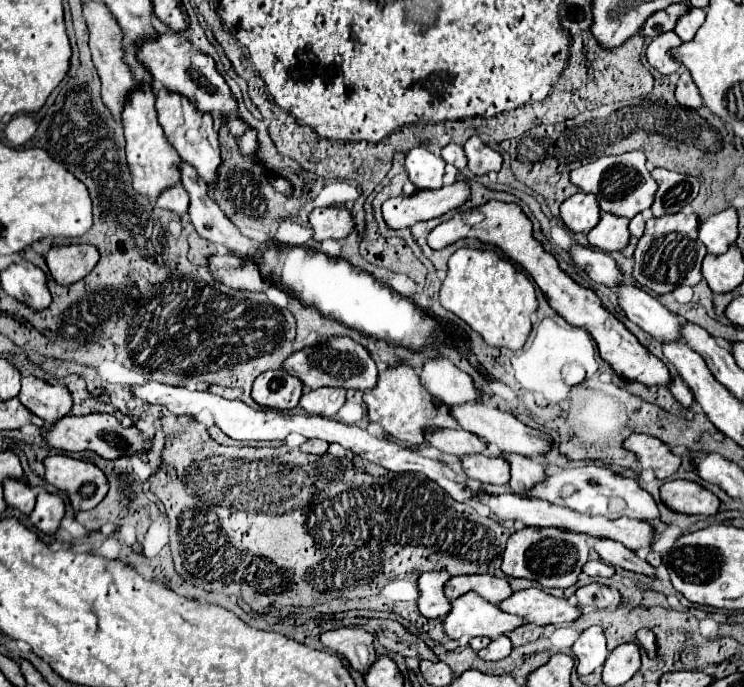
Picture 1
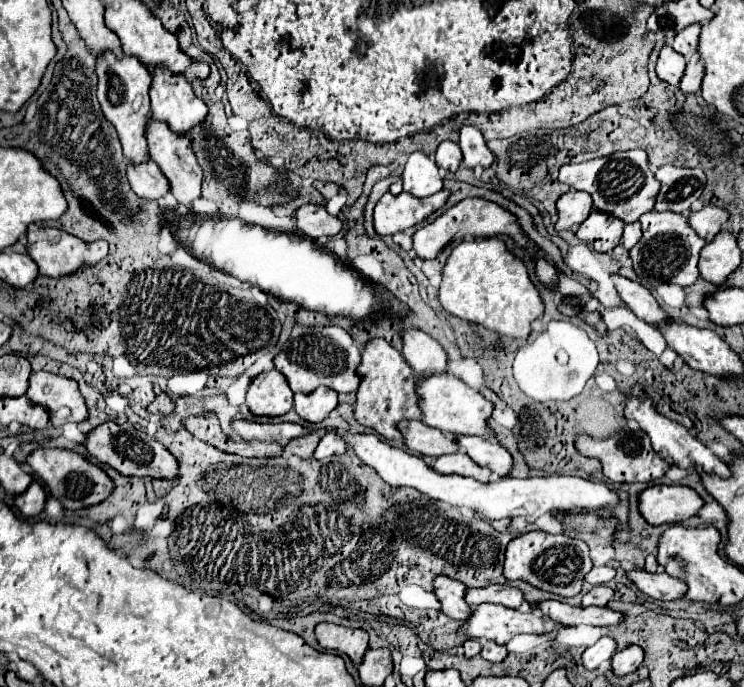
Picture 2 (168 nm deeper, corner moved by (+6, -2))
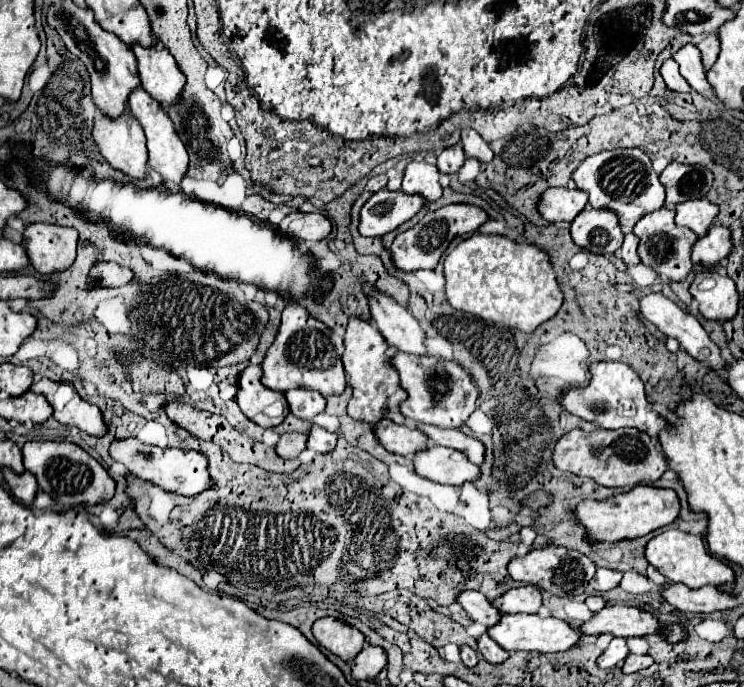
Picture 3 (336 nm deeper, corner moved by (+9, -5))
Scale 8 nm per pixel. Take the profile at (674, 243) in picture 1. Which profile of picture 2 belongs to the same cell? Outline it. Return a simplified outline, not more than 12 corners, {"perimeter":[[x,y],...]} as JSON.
{"perimeter":[[673,211],[639,219],[643,283],[693,285],[705,241]]}

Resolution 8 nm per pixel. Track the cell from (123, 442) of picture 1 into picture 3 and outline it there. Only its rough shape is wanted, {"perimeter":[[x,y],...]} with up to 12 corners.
{"perimeter":[[118,440],[110,456],[166,492],[214,488],[202,452]]}

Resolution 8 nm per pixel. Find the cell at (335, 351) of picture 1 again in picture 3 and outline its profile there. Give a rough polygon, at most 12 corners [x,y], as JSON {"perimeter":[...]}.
{"perimeter":[[288,304],[262,384],[342,394],[344,342]]}

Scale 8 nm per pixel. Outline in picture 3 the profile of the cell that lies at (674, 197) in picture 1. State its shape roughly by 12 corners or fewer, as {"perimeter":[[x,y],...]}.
{"perimeter":[[670,162],[660,174],[666,206],[704,198],[708,168]]}

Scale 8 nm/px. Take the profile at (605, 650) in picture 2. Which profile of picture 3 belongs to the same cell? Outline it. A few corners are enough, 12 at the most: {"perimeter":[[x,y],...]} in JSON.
{"perimeter":[[614,638],[598,658],[600,668],[614,668],[628,656],[624,638]]}

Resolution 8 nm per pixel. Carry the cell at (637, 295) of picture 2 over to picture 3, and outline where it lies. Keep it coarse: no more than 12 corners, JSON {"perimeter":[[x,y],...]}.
{"perimeter":[[664,294],[640,300],[640,314],[712,370],[726,368],[700,322]]}

